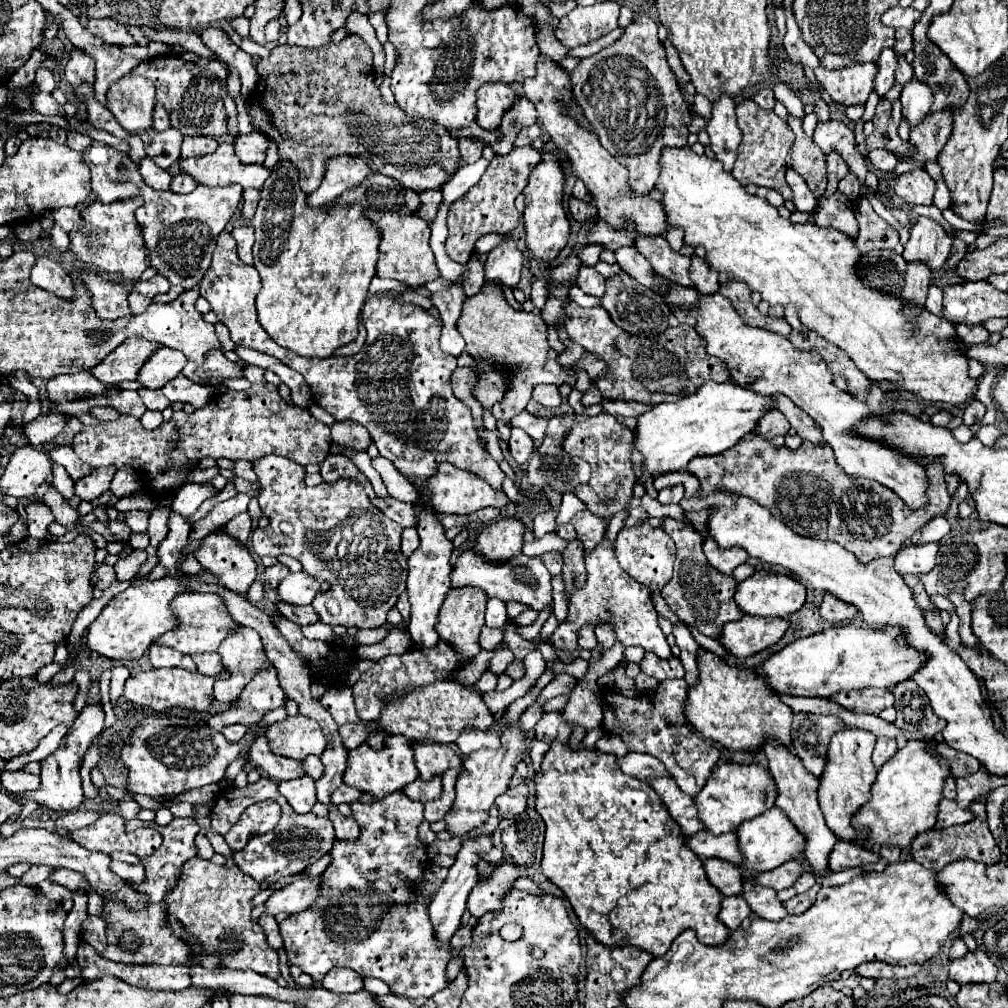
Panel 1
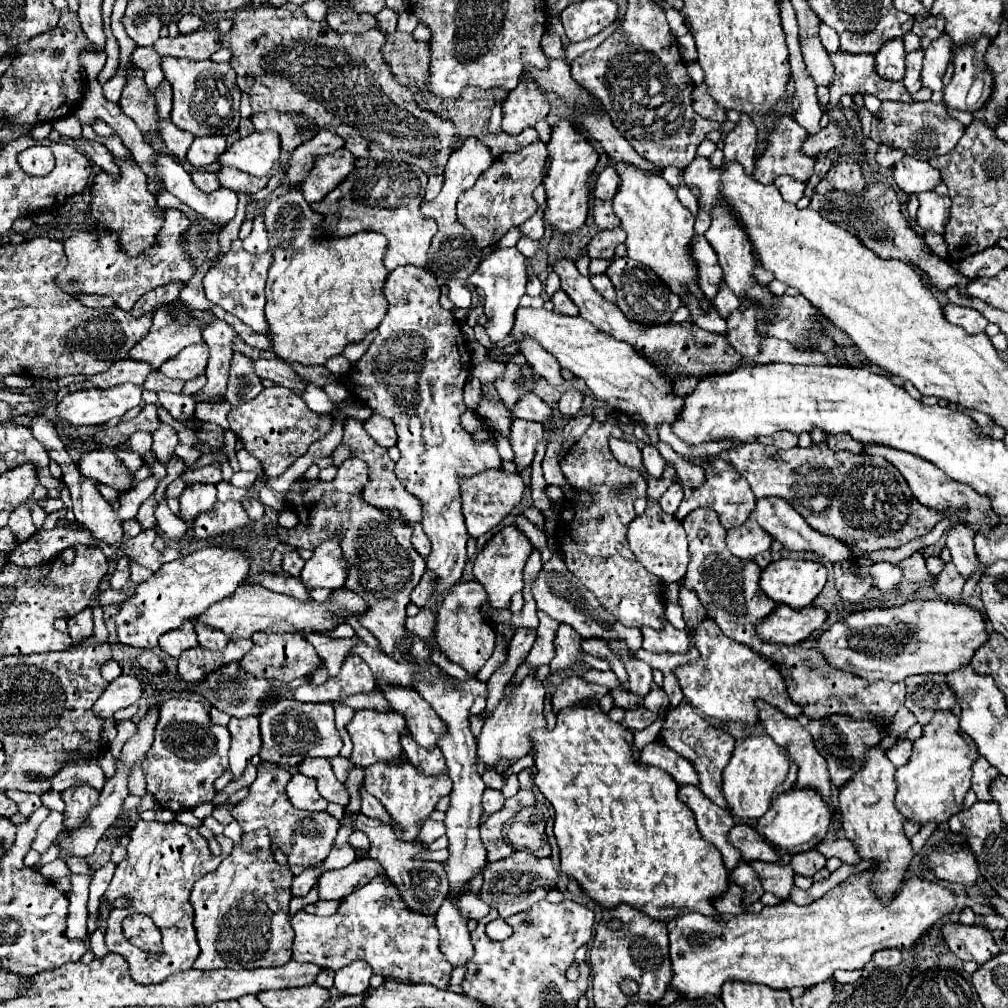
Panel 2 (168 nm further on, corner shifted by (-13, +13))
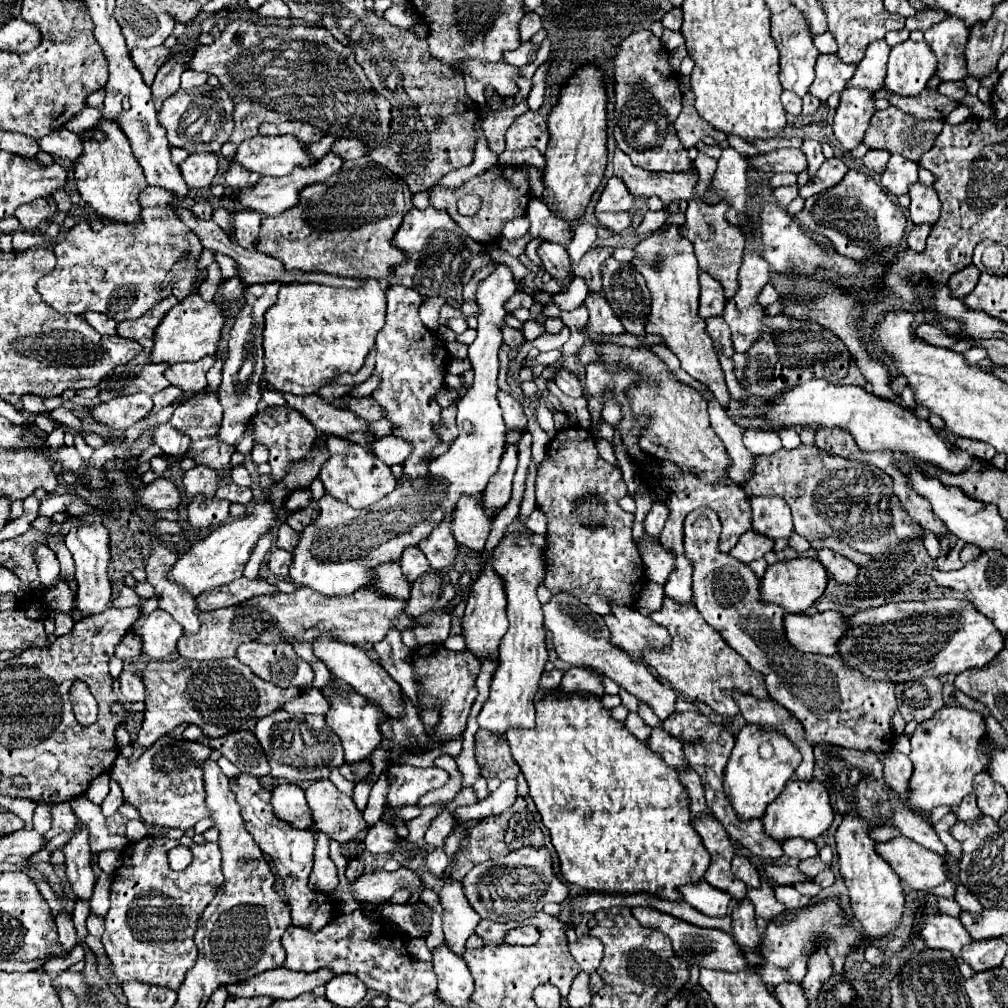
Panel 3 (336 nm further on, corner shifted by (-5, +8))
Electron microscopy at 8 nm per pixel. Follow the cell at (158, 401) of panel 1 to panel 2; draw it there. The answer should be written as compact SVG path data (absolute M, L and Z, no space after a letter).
M158 391L158 401L174 419L194 419L194 401L184 393Z

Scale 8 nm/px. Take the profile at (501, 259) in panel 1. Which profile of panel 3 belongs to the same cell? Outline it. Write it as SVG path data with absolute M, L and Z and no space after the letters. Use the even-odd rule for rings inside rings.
M498 264L494 272L480 282L478 298L478 338L468 348L468 358L474 368L474 384L458 404L458 438L450 450L430 462L428 476L420 480L408 480L404 472L394 472L396 478L404 478L400 488L384 496L380 502L368 508L352 508L326 494L318 500L320 516L300 532L298 544L292 552L294 562L290 578L308 586L324 596L346 596L356 588L364 588L376 580L372 572L384 562L400 562L402 552L408 546L418 546L430 536L430 532L456 508L460 496L478 496L484 492L490 476L496 472L504 454L506 424L496 400L498 392L498 350L502 336L498 326L504 322L504 304L514 296L516 284L506 264ZM322 546L330 546L324 550Z

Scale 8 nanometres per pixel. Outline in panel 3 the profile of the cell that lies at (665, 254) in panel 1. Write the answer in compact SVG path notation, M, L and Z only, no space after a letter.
M700 272L700 310L698 310L698 314L702 318L722 316L724 304L726 304L726 300L724 300L720 282L712 280L712 276Z

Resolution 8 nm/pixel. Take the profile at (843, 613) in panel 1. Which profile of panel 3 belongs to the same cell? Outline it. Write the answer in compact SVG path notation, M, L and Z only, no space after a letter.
M818 550L818 560L838 584L852 584L858 574L858 566L842 554L832 550Z

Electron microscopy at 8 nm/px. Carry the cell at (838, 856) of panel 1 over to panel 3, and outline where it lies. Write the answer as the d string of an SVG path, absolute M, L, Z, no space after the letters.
M782 840L782 850L786 856L790 858L798 858L798 860L806 860L810 856L818 856L818 846L810 840Z

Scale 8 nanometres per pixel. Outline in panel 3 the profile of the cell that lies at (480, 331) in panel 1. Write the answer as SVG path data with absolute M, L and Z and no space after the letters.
M586 342L580 348L580 364L586 366L592 360L602 358L606 364L620 364L640 372L642 382L628 390L628 398L632 400L632 414L634 416L648 416L648 426L640 436L640 448L658 458L674 462L682 472L696 474L700 480L710 484L728 480L728 468L732 464L722 440L710 426L708 420L708 404L704 398L690 386L676 382L670 376L666 364L652 354L648 348L628 348L618 344L604 344L596 346L594 342Z

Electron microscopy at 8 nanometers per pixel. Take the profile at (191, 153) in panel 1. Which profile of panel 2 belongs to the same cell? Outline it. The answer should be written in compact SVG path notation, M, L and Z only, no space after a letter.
M206 135L206 137L196 137L188 149L186 159L196 167L202 169L210 163L216 161L216 155L224 151L226 147L226 137L224 135Z

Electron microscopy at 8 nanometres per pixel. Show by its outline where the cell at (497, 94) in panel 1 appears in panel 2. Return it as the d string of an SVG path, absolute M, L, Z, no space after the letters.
M530 79L520 81L502 101L502 129L510 135L518 135L526 127L534 127L538 119L548 115L548 99L544 91L536 87Z

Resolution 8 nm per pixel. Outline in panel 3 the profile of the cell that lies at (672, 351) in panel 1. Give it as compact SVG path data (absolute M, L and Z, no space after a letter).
M542 242L538 248L538 256L542 260L544 270L554 278L554 280L562 280L564 282L564 290L572 280L570 274L570 256L566 252L564 246L554 244L554 242Z

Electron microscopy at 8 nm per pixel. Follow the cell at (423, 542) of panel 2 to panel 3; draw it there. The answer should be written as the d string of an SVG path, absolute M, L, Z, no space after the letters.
M406 548L400 568L402 568L404 578L412 584L416 578L420 578L422 574L426 574L430 570L430 564L428 564L426 556L420 552L420 548Z

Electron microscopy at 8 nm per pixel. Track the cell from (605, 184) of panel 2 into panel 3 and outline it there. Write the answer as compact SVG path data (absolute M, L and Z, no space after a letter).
M612 176L596 204L598 212L630 212L634 206L634 196L622 184L620 178Z

